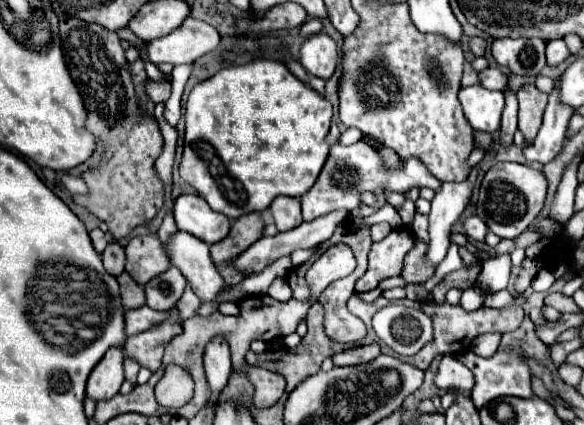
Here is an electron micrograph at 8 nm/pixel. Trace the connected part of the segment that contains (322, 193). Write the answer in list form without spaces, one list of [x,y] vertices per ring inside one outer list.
[[[360,140],[352,146],[340,146],[338,142],[330,146],[330,156],[316,180],[316,184],[300,198],[302,202],[302,214],[304,214],[304,222],[312,222],[318,216],[324,216],[328,212],[334,210],[356,210],[360,206],[360,198],[358,194],[368,190],[382,190],[382,192],[400,192],[404,194],[406,190],[410,190],[412,186],[428,186],[432,190],[438,190],[440,180],[434,178],[430,174],[430,170],[426,170],[426,166],[422,166],[422,162],[418,162],[418,158],[408,158],[402,160],[402,168],[400,170],[386,170],[382,166],[382,156],[380,152],[370,146],[368,142]]]

